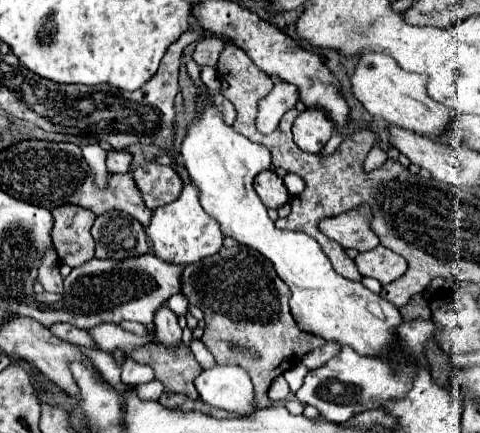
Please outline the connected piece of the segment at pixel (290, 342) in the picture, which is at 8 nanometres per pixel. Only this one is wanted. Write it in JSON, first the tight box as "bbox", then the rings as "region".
{"bbox":[181,244,325,409],"region":[[[243,244],[225,252],[225,256],[221,250],[213,254],[213,258],[205,258],[201,264],[187,264],[181,272],[181,294],[189,304],[203,310],[205,334],[201,340],[213,352],[217,364],[237,364],[245,368],[259,398],[257,409],[269,408],[269,384],[299,364],[305,354],[321,348],[325,340],[299,330],[289,312],[291,290],[265,256]]]}

